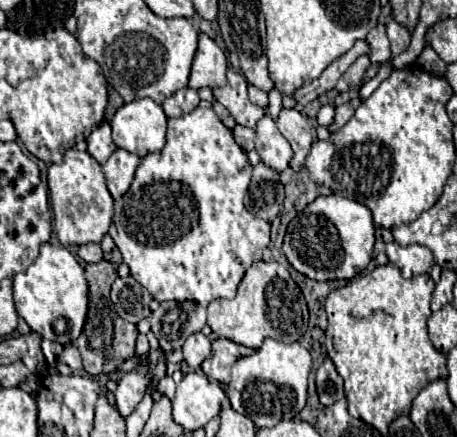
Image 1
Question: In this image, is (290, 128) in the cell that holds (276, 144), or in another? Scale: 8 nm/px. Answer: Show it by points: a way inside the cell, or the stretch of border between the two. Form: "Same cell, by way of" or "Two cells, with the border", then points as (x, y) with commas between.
Two cells, with the border (276, 122), (276, 125), (278, 126), (280, 133), (282, 133), (282, 135), (288, 140), (288, 143), (292, 146), (293, 159), (290, 161), (289, 167)

